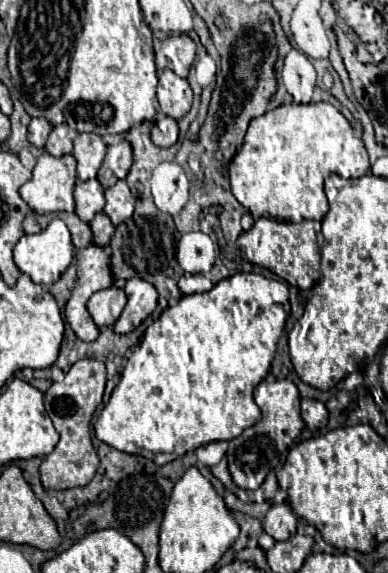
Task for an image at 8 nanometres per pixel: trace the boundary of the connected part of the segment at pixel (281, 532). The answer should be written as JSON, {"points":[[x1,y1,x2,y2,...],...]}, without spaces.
{"points":[[282,503,282,505,270,507,262,525,264,525,264,531,272,535,276,541,286,541,296,533,296,523,298,523,298,517,290,509,290,505]]}

